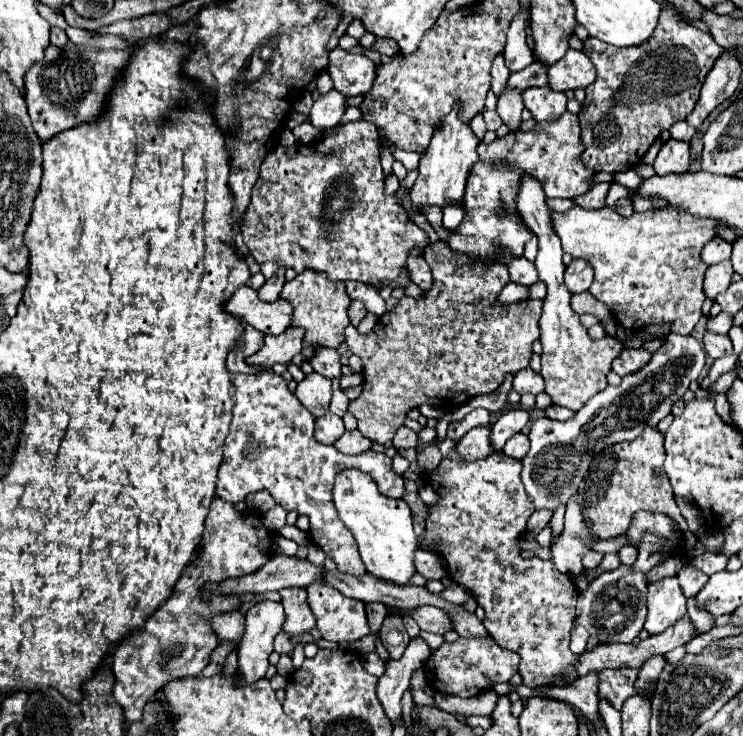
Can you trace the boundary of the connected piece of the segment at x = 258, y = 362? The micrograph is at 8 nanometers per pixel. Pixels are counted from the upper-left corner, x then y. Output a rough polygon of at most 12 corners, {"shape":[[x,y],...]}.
{"shape":[[303,328],[265,336],[249,366],[289,364],[303,348]]}

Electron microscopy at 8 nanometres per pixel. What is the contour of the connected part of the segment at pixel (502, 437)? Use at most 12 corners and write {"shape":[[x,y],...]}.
{"shape":[[507,410],[491,426],[499,452],[531,420],[527,410]]}

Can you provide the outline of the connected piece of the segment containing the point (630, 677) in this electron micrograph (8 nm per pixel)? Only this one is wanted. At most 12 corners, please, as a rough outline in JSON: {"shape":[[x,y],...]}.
{"shape":[[639,669],[599,672],[599,700],[621,710],[631,696],[649,696],[656,690],[637,688]]}

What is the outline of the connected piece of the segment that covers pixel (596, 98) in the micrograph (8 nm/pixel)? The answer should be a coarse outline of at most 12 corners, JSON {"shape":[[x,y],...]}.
{"shape":[[663,6],[639,48],[587,38],[581,160],[633,168],[723,48]]}

